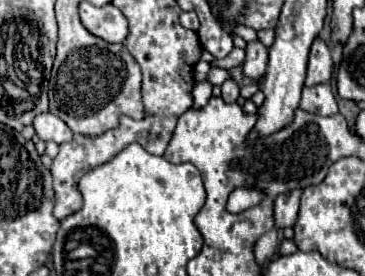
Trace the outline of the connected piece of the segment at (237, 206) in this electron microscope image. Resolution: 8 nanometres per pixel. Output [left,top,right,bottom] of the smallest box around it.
[227,187,263,213]

